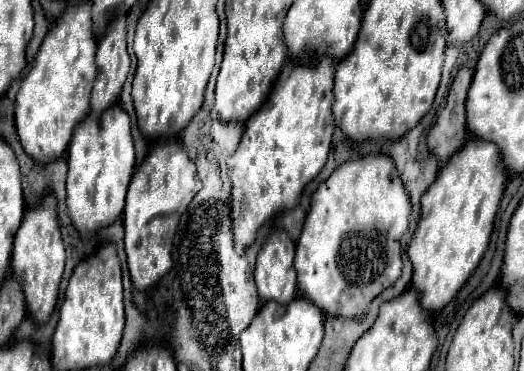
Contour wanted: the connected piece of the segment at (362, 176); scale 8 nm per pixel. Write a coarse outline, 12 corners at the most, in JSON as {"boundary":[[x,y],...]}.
{"boundary":[[393,159],[313,193],[295,269],[335,317],[401,275],[411,201]]}

